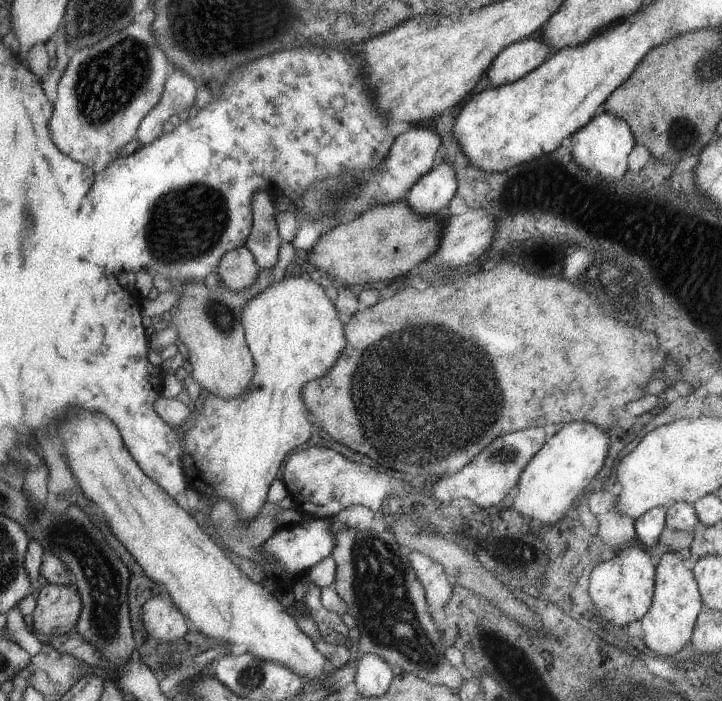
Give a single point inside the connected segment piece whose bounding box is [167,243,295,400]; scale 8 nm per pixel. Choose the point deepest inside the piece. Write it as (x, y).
(208, 322)

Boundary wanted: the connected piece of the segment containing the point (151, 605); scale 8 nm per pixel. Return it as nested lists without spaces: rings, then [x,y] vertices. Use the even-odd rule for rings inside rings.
[[[151,596],[141,607],[141,622],[149,638],[157,643],[170,643],[187,632],[185,616],[179,612],[171,598]]]

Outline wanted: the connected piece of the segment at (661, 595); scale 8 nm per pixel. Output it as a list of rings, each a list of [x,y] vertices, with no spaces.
[[[676,551],[663,553],[659,563],[654,568],[654,587],[649,610],[639,620],[645,634],[643,636],[644,645],[649,651],[661,657],[672,656],[690,641],[695,620],[702,609],[701,594],[699,594],[692,570],[683,566],[683,559]]]

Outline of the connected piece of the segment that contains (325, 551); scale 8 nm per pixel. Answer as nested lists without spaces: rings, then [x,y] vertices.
[[[313,518],[305,524],[277,527],[271,536],[263,542],[263,550],[271,554],[289,574],[291,582],[297,575],[307,572],[319,560],[327,558],[331,554],[331,548],[335,548],[335,535],[329,530],[332,520],[330,518]]]

